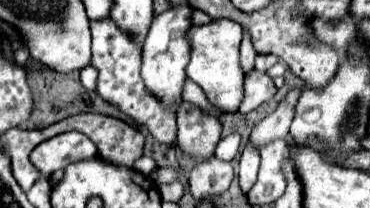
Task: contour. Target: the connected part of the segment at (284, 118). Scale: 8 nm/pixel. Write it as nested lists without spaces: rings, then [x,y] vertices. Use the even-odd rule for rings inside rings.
[[[290,89],[288,95],[278,103],[276,111],[270,113],[266,119],[262,119],[254,127],[250,141],[256,145],[256,149],[264,147],[266,143],[270,143],[274,139],[284,139],[288,135],[290,123],[294,119],[294,107],[296,107],[298,97],[300,97],[300,89]]]

